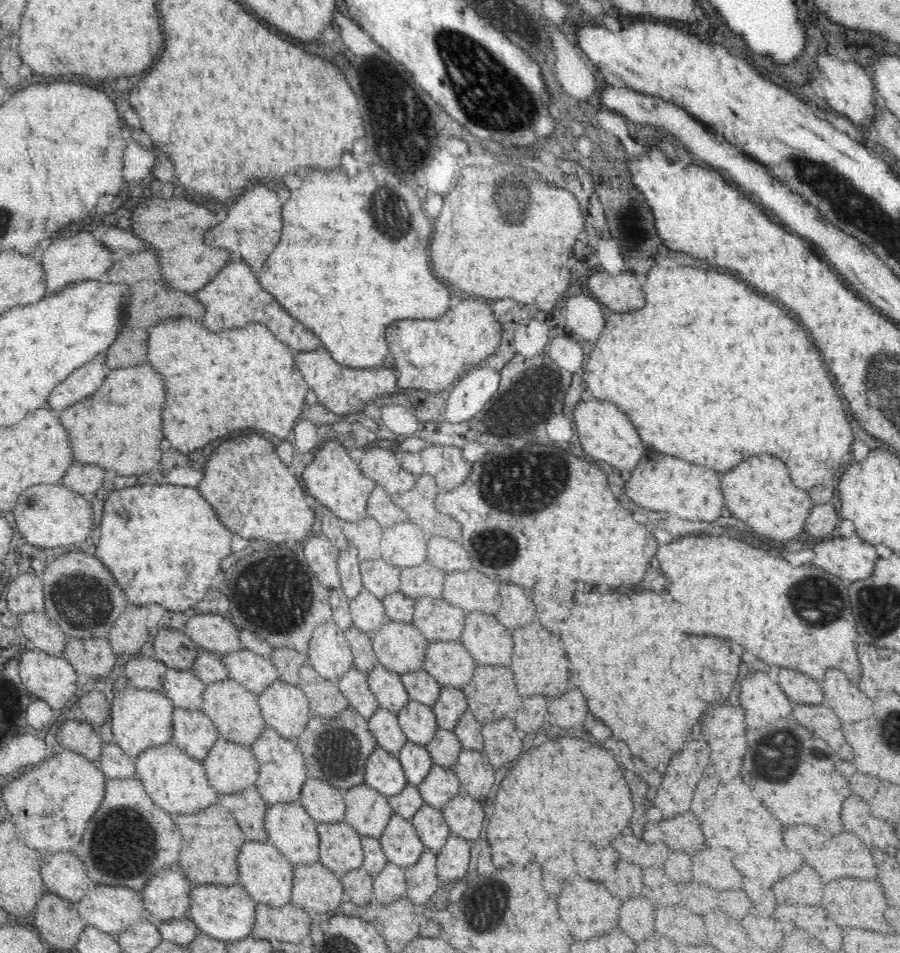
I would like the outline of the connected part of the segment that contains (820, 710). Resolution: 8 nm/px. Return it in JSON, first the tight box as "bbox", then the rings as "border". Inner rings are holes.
{"bbox":[791,704,853,761],"border":[[[793,704],[791,715],[800,725],[806,727],[810,733],[826,740],[835,754],[840,754],[843,760],[852,761],[853,753],[842,733],[842,720],[825,704]]]}

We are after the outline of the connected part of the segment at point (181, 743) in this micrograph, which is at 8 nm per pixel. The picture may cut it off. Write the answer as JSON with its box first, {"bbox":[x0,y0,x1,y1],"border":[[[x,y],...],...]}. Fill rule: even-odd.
{"bbox":[172,707,221,761],"border":[[[176,707],[172,712],[172,739],[186,754],[202,761],[221,738],[216,725],[202,710]]]}

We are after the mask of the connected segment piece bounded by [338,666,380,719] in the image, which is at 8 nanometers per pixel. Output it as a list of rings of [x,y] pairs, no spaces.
[[[355,666],[340,677],[338,688],[348,699],[349,707],[365,719],[370,718],[380,707],[374,693],[368,687],[366,674]]]

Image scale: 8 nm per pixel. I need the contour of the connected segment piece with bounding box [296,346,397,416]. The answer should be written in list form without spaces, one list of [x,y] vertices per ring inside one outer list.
[[[324,346],[314,350],[314,352],[300,352],[296,356],[296,366],[302,373],[304,381],[308,383],[312,391],[318,394],[318,400],[330,410],[336,412],[336,414],[343,414],[344,416],[358,413],[358,384],[374,386],[374,399],[378,397],[383,398],[388,393],[394,393],[397,388],[394,369],[390,370],[390,368],[383,366],[370,368],[342,366],[334,361],[334,358]]]

